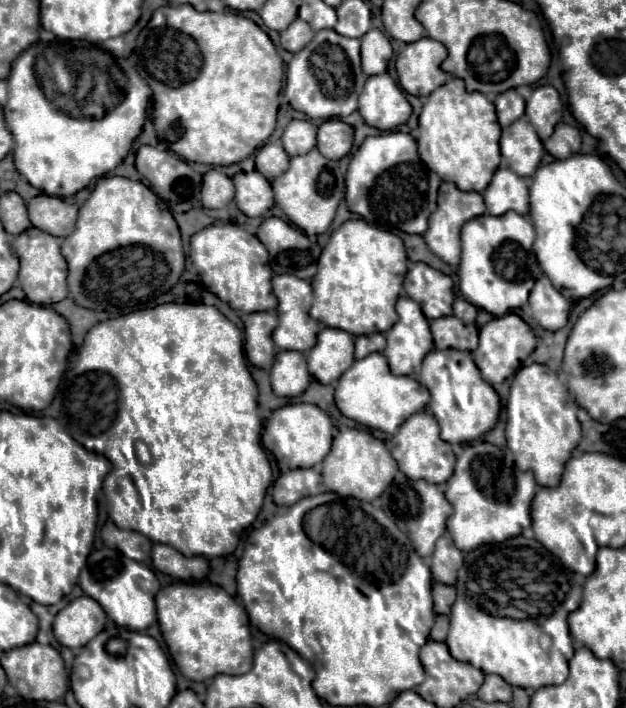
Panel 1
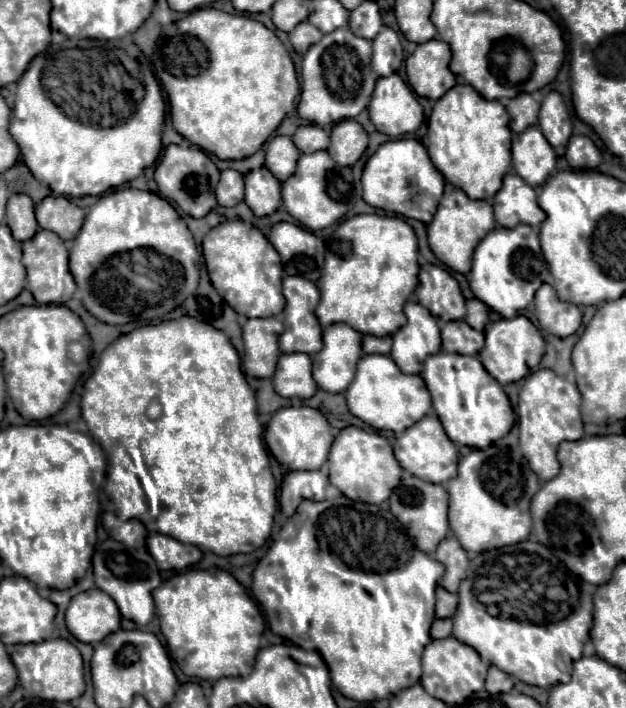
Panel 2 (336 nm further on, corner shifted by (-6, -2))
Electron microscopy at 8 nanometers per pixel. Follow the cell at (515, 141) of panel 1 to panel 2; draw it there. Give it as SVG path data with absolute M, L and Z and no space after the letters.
M530 126L514 136L512 166L514 172L520 174L520 178L524 178L530 186L544 184L556 170L556 152L548 146L548 140L540 134L538 126Z

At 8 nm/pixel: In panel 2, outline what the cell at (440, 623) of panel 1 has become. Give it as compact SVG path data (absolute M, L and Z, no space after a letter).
M444 618L444 620L434 620L432 628L430 628L430 636L432 638L448 638L452 634L452 620Z

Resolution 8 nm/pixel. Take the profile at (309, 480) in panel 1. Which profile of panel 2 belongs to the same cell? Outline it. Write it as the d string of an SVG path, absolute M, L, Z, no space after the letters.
M322 470L288 472L280 486L280 510L292 516L302 500L324 500L328 476Z

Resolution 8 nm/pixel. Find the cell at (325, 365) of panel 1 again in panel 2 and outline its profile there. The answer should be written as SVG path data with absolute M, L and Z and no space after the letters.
M332 324L324 328L324 348L312 356L314 362L312 374L316 378L318 388L326 392L344 392L350 386L356 372L356 362L362 356L360 342L362 342L362 334L346 324Z

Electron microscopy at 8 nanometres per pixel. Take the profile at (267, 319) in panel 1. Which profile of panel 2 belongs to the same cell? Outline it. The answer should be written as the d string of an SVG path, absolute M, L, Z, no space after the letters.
M252 318L244 324L244 372L248 376L272 378L278 356L280 356L278 332L282 332L282 330L284 330L284 326L278 318Z

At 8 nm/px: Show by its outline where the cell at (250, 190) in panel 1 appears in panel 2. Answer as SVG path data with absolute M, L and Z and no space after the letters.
M268 168L252 170L244 176L246 182L246 196L244 202L256 216L268 216L276 212L282 204L280 198L280 182L272 176Z

